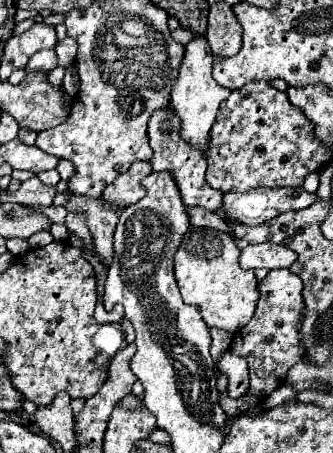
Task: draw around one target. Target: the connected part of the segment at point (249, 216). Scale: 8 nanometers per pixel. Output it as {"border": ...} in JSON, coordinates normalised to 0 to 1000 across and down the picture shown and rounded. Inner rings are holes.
{"border":[[[769,415],[745,424],[679,424],[667,433],[661,468],[673,472],[679,490],[691,486],[733,499],[781,499],[799,486],[817,486],[853,468],[925,459],[937,446],[949,446],[949,428],[925,428],[907,415]]]}

